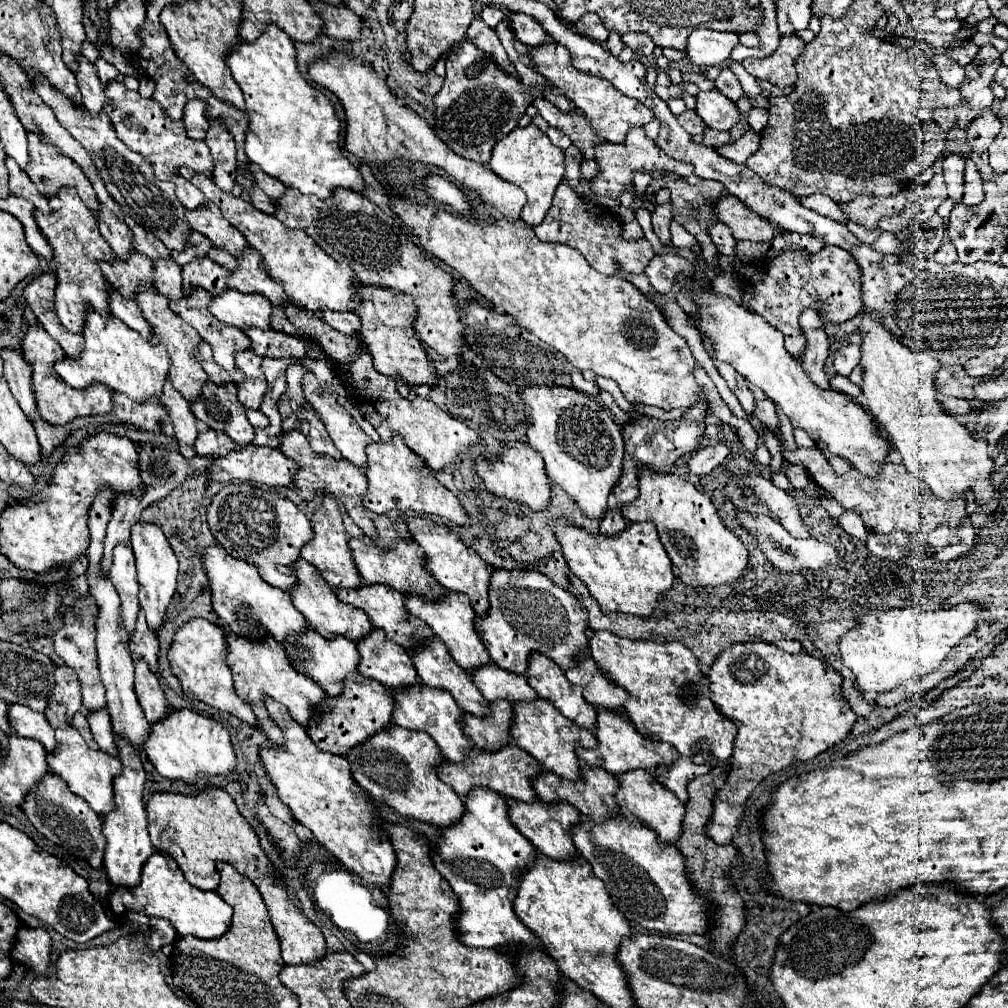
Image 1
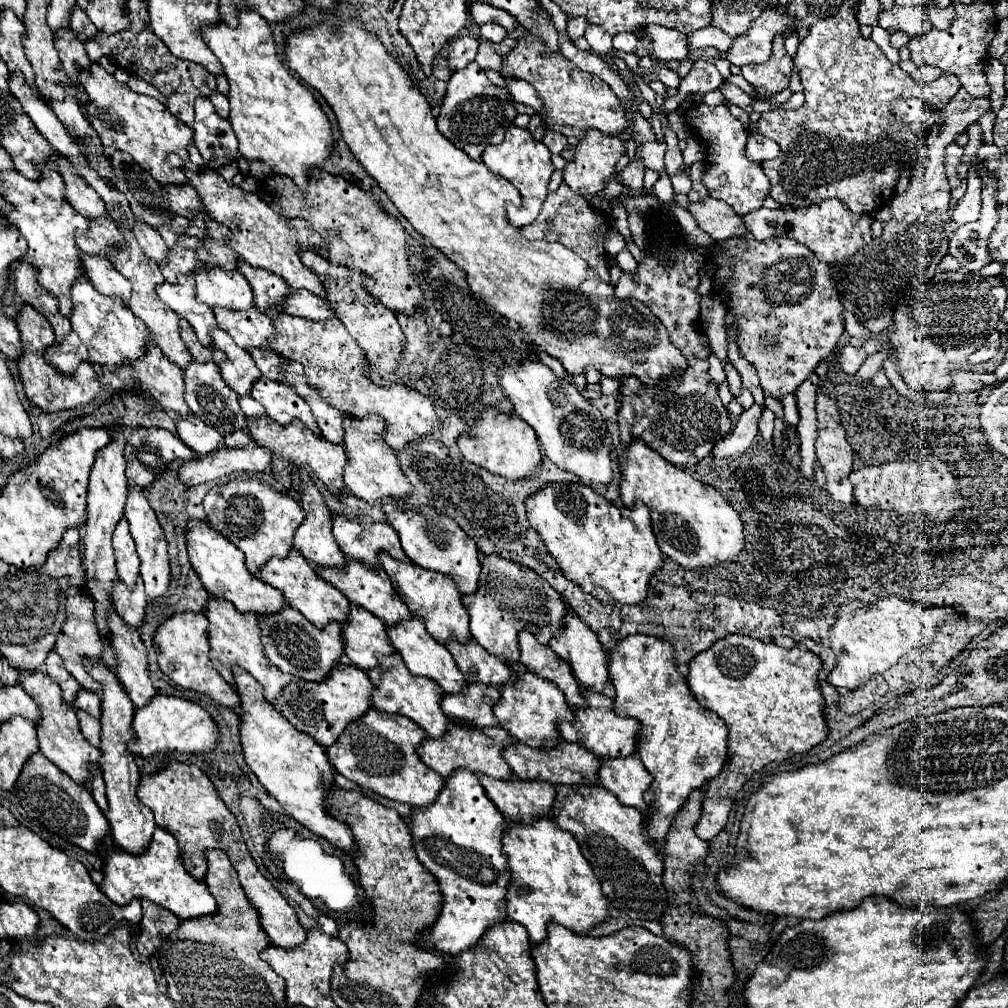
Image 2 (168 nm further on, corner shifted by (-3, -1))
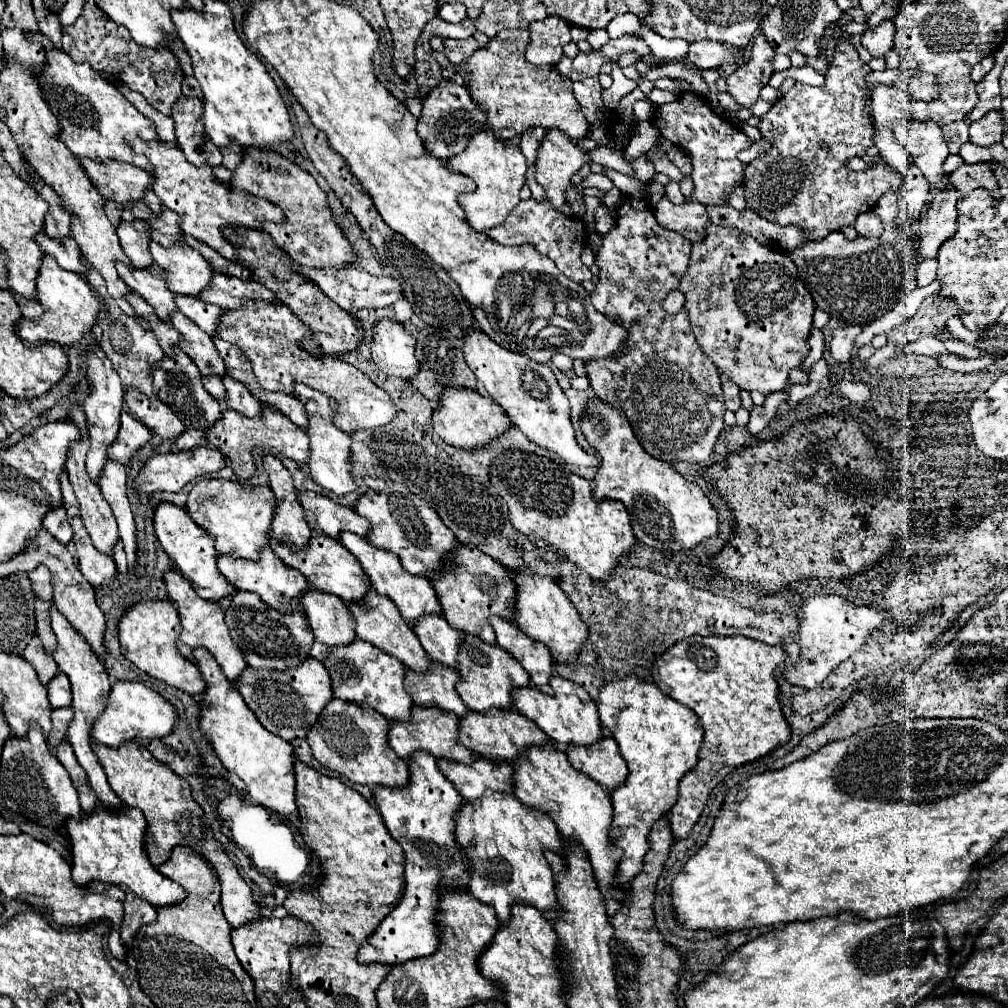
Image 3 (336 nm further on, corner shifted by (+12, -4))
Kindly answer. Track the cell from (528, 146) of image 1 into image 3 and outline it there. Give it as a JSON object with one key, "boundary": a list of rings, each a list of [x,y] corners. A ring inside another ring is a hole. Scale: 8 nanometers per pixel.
{"boundary":[[[483,130],[473,140],[469,140],[465,152],[453,156],[447,160],[447,166],[451,172],[465,174],[475,180],[477,190],[463,194],[459,198],[459,204],[465,212],[467,224],[477,232],[487,232],[509,216],[509,212],[519,204],[519,190],[525,184],[525,172],[527,172],[527,160],[521,154],[519,146],[505,146],[501,140],[493,136],[493,132]]]}

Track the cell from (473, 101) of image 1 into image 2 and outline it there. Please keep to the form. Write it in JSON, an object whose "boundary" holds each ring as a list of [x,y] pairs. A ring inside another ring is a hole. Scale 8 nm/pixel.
{"boundary":[[[470,61],[464,69],[452,73],[448,81],[448,91],[438,117],[438,131],[458,149],[462,149],[470,159],[478,161],[488,145],[500,143],[504,139],[504,133],[514,125],[516,115],[518,111],[508,89],[494,85],[476,65],[476,61]]]}

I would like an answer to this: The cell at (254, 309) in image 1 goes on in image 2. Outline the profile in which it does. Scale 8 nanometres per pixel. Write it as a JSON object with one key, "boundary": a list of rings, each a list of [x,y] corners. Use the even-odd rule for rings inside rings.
{"boundary":[[[206,269],[194,275],[196,299],[208,307],[232,311],[248,311],[254,307],[254,293],[248,279],[240,271]]]}

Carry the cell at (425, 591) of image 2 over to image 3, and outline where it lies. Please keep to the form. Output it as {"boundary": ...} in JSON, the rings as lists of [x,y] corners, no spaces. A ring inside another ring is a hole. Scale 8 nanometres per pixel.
{"boundary":[[[341,532],[339,536],[339,542],[359,560],[363,572],[369,576],[373,588],[387,596],[401,612],[401,616],[405,618],[405,622],[413,624],[413,620],[425,616],[425,614],[441,614],[441,606],[439,606],[439,600],[435,596],[435,590],[431,586],[431,582],[425,578],[425,576],[413,576],[409,572],[405,572],[401,568],[401,562],[397,560],[397,556],[393,556],[393,552],[385,552],[381,548],[375,548],[373,544],[369,544],[367,538],[361,538],[357,534],[349,534],[349,532]]]}

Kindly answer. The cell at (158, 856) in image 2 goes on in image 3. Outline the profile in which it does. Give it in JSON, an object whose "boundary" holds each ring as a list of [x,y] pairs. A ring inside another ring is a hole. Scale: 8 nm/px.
{"boundary":[[[97,804],[89,814],[81,812],[81,818],[67,818],[65,830],[71,842],[71,874],[75,884],[87,886],[93,880],[101,880],[125,886],[155,908],[177,904],[185,898],[185,890],[179,884],[173,884],[173,880],[161,876],[149,862],[143,850],[147,822],[139,808],[123,804],[119,810],[111,810]]]}

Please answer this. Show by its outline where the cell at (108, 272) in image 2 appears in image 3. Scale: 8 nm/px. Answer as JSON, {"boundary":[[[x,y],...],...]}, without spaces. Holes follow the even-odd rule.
{"boundary":[[[47,234],[37,236],[37,242],[41,244],[41,250],[57,260],[57,264],[69,272],[85,274],[87,266],[81,262],[81,250],[73,238],[69,240],[53,240]]]}

